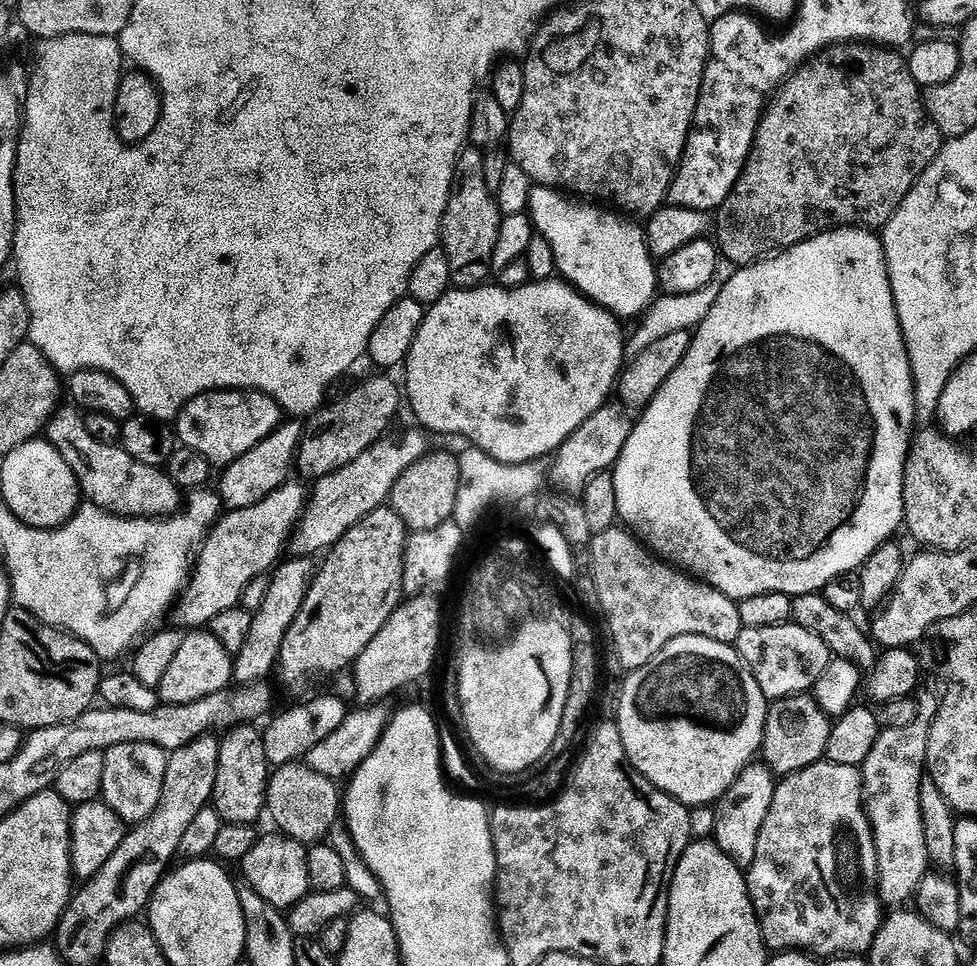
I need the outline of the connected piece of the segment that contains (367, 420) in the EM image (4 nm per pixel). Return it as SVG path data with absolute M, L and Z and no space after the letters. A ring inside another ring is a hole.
M376 374L364 380L353 392L348 392L337 404L324 408L316 417L307 421L304 438L300 441L294 461L295 471L301 472L309 482L321 480L324 476L350 466L358 454L366 454L370 446L385 439L388 427L402 404L402 388L391 380L391 375ZM312 420L312 421L311 421Z

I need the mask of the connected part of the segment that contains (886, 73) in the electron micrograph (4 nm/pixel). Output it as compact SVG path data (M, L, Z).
M864 42L838 44L824 49L823 52L817 52L811 60L807 60L780 85L775 95L771 97L764 115L760 117L760 125L752 149L734 190L714 216L714 232L716 228L714 240L720 249L721 257L727 263L729 260L730 263L736 264L732 266L755 264L769 254L784 252L787 248L802 243L803 240L819 236L820 233L834 228L863 226L869 230L880 230L890 222L898 206L902 206L906 194L910 194L910 190L919 182L920 175L930 166L933 157L939 153L946 141L938 126L926 117L922 89L908 73L907 59L896 52L899 51L889 50L884 46L869 46Z

